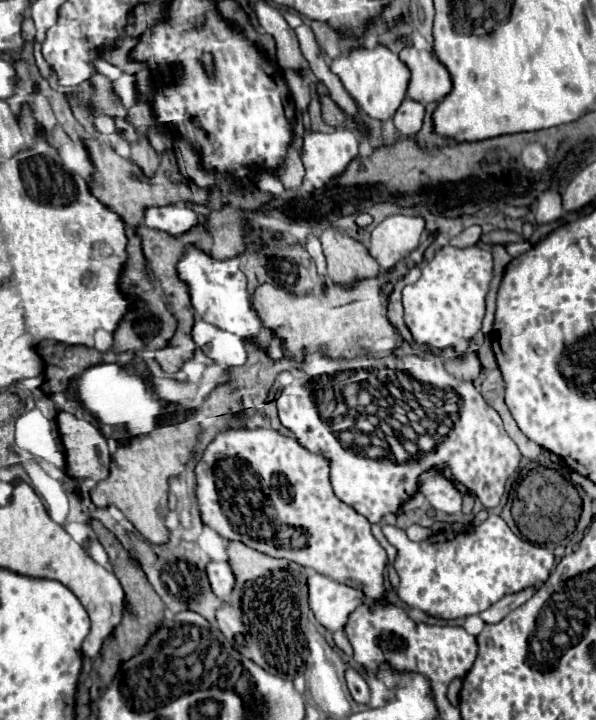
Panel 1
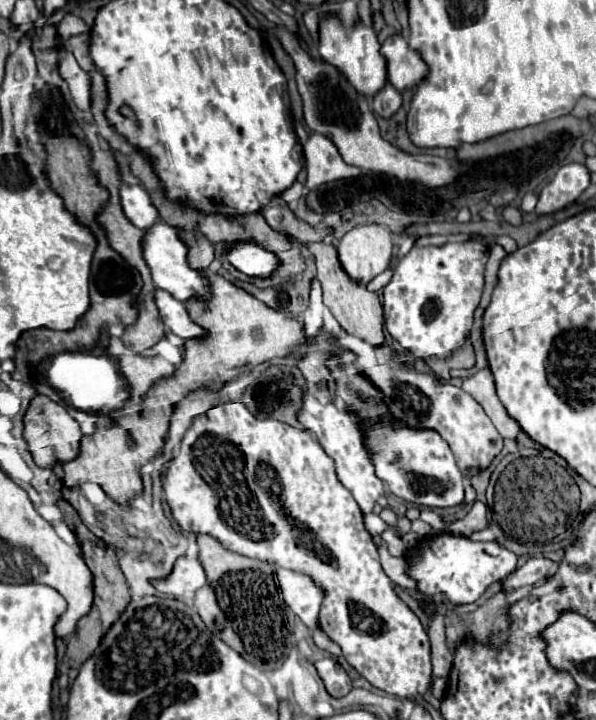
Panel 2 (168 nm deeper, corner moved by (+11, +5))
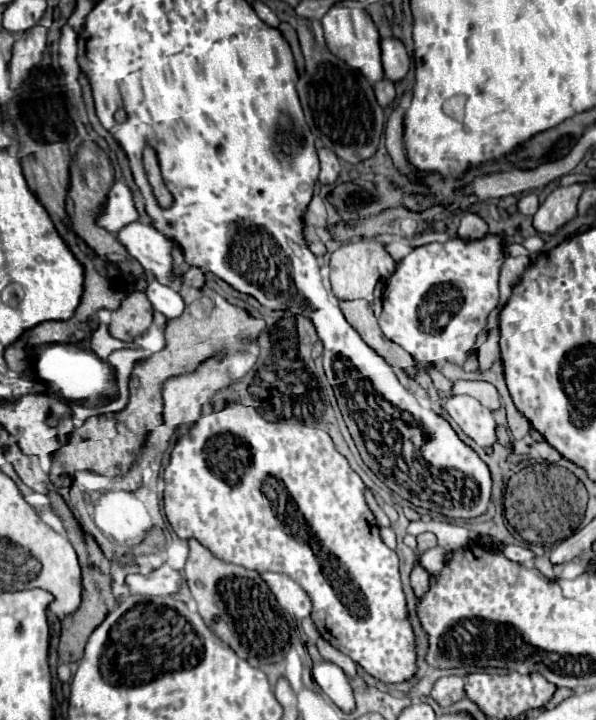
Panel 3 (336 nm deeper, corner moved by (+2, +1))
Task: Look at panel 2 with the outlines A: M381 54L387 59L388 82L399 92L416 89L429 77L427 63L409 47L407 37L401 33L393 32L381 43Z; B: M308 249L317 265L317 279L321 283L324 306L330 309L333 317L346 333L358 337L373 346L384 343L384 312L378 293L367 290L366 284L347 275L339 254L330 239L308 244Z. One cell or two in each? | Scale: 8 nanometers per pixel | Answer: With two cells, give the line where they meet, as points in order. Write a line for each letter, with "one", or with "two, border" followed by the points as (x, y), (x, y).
A: one
B: one

